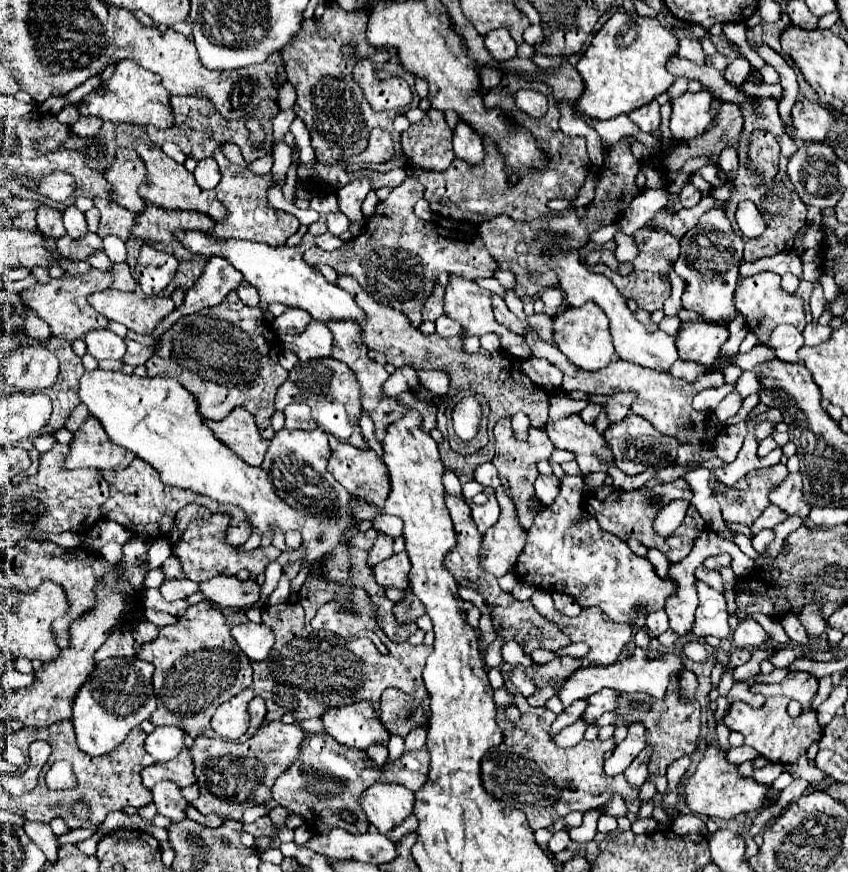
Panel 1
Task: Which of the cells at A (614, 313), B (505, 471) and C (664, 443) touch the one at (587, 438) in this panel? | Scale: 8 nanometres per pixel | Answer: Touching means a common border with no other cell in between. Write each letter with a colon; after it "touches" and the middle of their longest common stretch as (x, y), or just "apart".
A: apart
B: touches (549, 437)
C: touches (608, 447)

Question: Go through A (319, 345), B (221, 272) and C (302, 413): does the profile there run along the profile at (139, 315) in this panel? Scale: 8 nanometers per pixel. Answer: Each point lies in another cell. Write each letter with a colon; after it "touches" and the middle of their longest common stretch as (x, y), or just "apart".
A: apart
B: touches (154, 328)
C: apart

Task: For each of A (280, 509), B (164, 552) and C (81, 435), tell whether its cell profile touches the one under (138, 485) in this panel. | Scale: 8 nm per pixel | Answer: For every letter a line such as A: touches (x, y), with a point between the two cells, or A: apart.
A: touches (168, 484)
B: touches (160, 537)
C: touches (119, 469)

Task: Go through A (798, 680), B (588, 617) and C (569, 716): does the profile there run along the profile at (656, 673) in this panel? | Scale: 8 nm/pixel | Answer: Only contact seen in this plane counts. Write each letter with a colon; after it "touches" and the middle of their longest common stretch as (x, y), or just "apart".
A: apart
B: touches (600, 664)
C: touches (575, 701)

